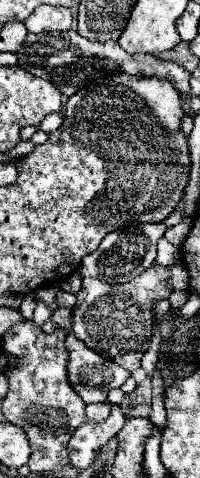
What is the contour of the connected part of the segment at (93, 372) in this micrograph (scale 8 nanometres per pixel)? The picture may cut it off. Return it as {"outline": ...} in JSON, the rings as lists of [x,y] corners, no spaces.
{"outline":[[[73,331],[65,339],[65,347],[69,357],[69,383],[85,403],[105,403],[109,391],[127,381],[129,373],[125,369],[119,369],[119,365],[89,349]]]}

